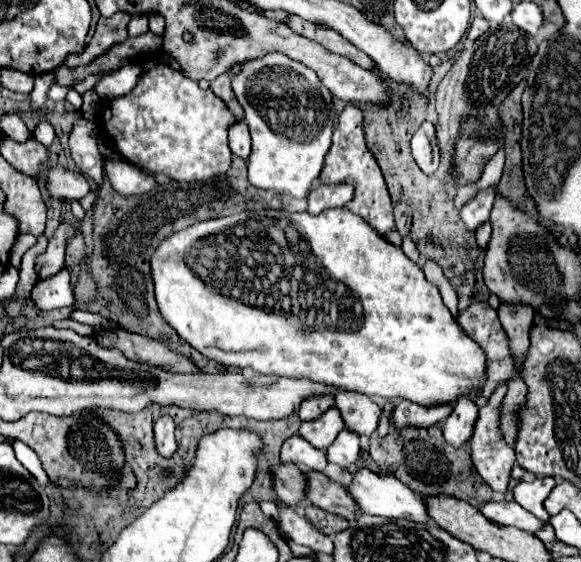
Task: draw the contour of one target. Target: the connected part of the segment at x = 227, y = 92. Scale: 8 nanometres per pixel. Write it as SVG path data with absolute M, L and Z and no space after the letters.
M235 64L229 72L225 72L225 74L221 74L219 78L215 78L213 82L211 82L211 90L223 100L223 102L227 102L227 106L231 108L231 112L235 112L235 116L237 116L237 120L243 120L243 110L239 108L239 102L237 102L237 98L235 98L235 94L233 94L233 90L231 90L231 84L229 84L229 80L231 80L231 76L235 74L235 70L237 70L237 66L239 64Z

